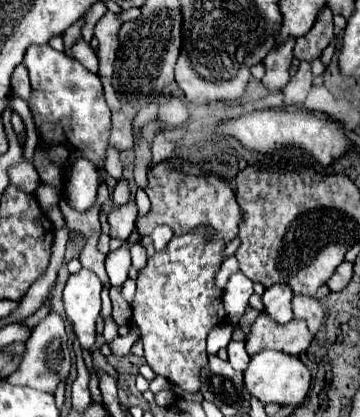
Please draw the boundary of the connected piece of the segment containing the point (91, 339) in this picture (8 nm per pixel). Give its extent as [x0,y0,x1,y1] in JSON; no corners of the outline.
[63,269,101,349]

